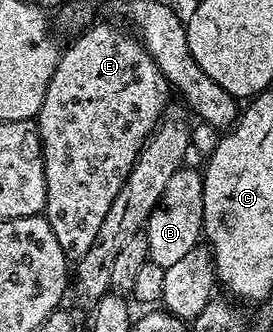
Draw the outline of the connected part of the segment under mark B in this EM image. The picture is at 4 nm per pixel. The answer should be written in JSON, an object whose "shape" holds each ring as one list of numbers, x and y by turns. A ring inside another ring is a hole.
{"shape":[[183,166,172,174,156,210,146,220,144,234,148,238,148,250,152,262,156,266,167,268,177,260,184,258,188,250,199,247,203,239,202,215,204,214,204,198,202,197,202,172,199,169]]}

